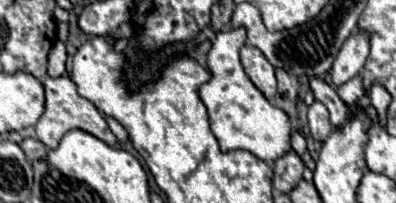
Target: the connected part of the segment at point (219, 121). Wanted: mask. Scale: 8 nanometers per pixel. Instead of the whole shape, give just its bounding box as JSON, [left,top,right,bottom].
[198,30,290,164]

